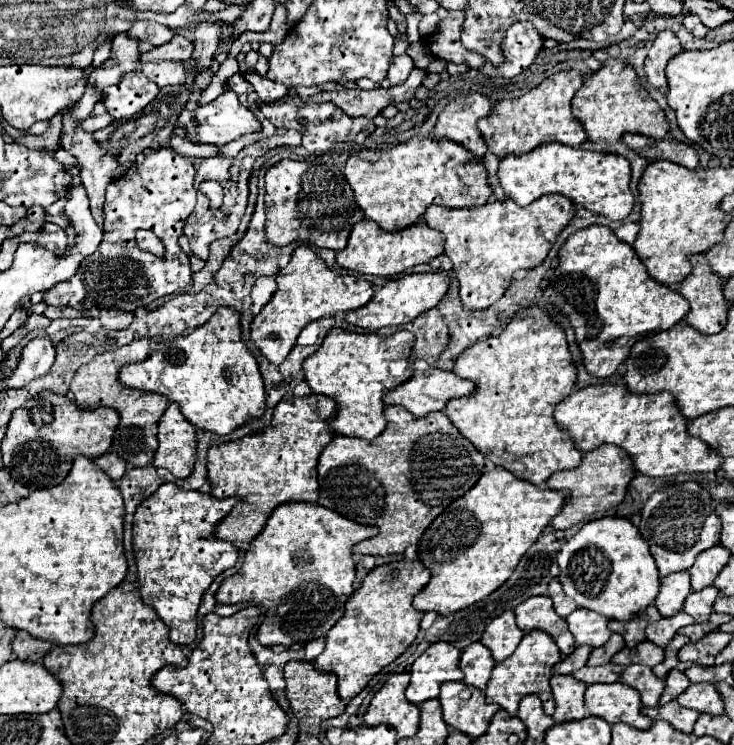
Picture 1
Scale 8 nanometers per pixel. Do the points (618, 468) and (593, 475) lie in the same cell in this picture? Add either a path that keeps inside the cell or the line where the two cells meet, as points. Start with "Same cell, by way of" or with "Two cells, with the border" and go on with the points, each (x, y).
Same cell, by way of (615, 471)

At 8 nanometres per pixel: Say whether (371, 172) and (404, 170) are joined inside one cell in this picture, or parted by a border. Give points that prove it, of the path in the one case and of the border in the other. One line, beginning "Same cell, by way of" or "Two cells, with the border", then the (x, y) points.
Same cell, by way of (379, 177), (394, 170)

